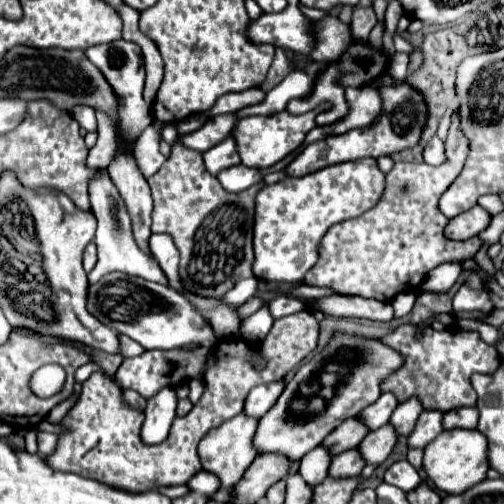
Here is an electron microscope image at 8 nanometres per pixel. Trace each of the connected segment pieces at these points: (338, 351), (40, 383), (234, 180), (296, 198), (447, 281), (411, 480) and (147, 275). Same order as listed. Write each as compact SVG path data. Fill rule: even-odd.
M337 331L323 351L315 353L311 361L297 369L277 403L267 411L265 417L261 417L255 433L255 447L259 453L279 451L289 459L299 461L339 423L359 415L363 407L375 403L381 395L381 383L403 363L405 359L379 339Z
M43 365L33 373L29 389L33 391L33 395L47 399L57 395L63 389L63 383L65 383L65 369L61 365Z
M235 165L235 167L223 169L221 173L217 173L217 179L225 191L237 193L237 191L249 189L253 183L259 183L271 171L273 167L271 169L251 169L245 165Z
M357 159L349 163L337 163L305 177L287 177L279 183L267 185L257 193L255 199L255 223L253 223L253 247L255 247L255 261L253 261L253 275L263 281L273 283L297 283L305 277L305 273L317 263L319 259L319 241L327 233L327 229L339 221L353 219L369 211L379 197L383 195L385 175L379 171L375 159Z
M451 261L451 263L441 263L435 267L429 277L425 279L425 285L421 285L421 291L447 291L459 277L461 273L461 261Z
M403 459L403 461L393 463L393 465L385 471L385 483L395 485L395 487L399 487L401 491L409 493L409 491L413 491L413 489L421 483L421 477L419 477L417 469L415 469L407 459Z
M99 169L97 175L93 175L93 179L89 181L89 201L91 201L91 211L95 213L99 227L97 227L97 235L95 235L95 245L97 245L97 253L99 253L99 261L93 267L93 271L87 275L89 281L97 281L107 273L119 271L119 273L127 273L133 277L141 277L147 281L155 281L155 283L167 283L165 273L161 271L161 267L157 265L155 259L151 259L149 255L145 255L139 245L133 239L133 231L131 231L131 215L127 211L125 201L121 199L117 187L113 185L109 173L105 169Z

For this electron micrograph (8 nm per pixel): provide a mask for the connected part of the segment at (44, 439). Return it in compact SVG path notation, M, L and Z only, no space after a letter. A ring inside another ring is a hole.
M41 431L39 433L39 437L37 437L37 441L39 441L39 455L41 457L45 457L45 455L51 455L53 451L55 451L55 447L57 447L57 435L55 433L45 433L45 431Z

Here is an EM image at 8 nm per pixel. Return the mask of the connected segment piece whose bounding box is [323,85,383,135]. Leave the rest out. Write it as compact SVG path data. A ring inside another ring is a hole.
M371 85L357 88L346 87L345 95L349 101L349 115L347 115L347 119L341 119L333 125L323 127L325 135L341 135L341 133L347 133L349 129L369 127L383 109L381 95Z

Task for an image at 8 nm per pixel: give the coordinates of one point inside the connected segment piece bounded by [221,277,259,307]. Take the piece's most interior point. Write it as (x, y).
(247, 288)

